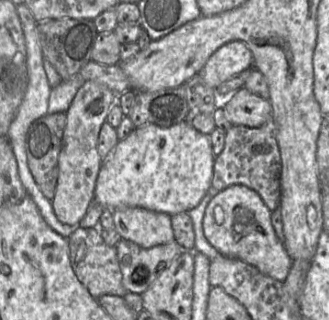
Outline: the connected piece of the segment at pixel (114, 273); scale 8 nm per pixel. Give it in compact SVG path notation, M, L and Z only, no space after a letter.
M100 227L78 228L68 238L71 266L78 278L94 298L102 295L125 296L122 274L115 246L109 246L101 236Z

